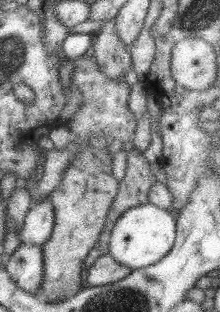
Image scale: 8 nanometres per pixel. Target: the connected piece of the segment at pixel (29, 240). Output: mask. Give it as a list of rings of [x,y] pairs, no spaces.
[[[49,198],[34,205],[27,217],[26,226],[19,232],[22,244],[45,246],[53,239],[57,229],[57,211],[54,201]]]

